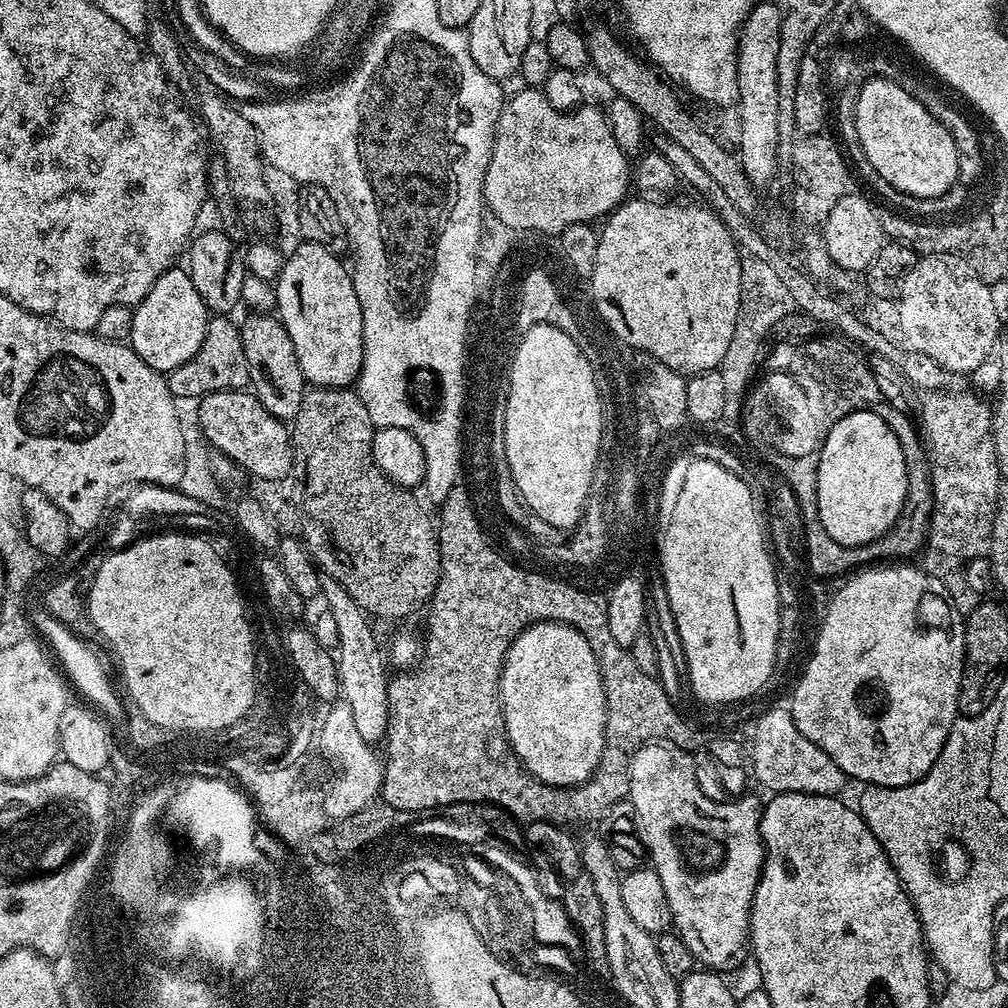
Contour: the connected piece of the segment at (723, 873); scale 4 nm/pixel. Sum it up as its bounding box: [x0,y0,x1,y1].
[628,742,764,974]

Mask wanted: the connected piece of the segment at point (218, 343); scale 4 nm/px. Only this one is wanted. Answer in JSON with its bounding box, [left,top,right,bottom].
[167,314,250,402]

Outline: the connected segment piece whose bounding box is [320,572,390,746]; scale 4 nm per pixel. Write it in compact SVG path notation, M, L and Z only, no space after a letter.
M320 572L320 596L328 603L325 604L326 610L334 614L334 623L338 625L338 646L334 652L334 659L336 673L340 678L343 703L348 704L352 711L354 723L365 742L376 746L379 740L381 743L388 735L390 675L388 676L389 665L386 663L385 649L383 652L376 641L376 632L372 629L373 621L360 609L358 602L350 598L342 582L330 578L330 574Z

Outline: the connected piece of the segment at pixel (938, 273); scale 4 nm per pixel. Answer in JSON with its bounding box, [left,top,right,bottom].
[898,252,1000,373]

